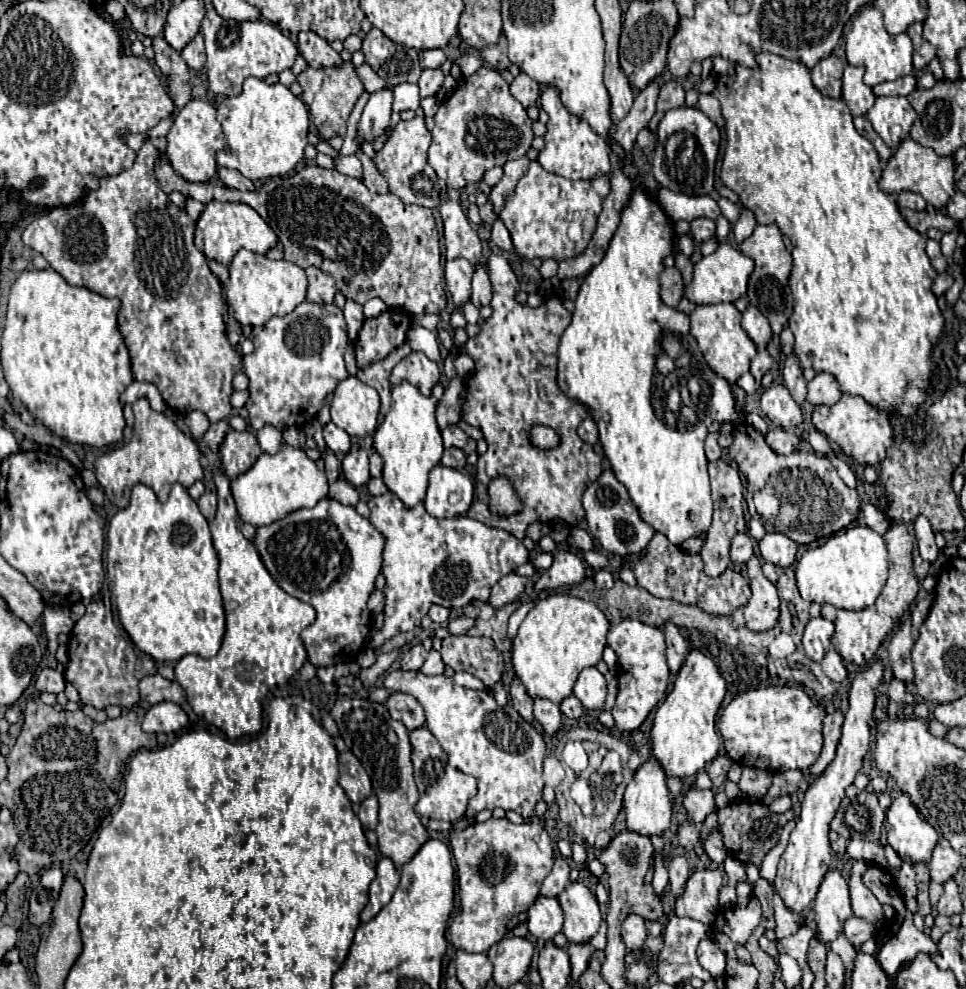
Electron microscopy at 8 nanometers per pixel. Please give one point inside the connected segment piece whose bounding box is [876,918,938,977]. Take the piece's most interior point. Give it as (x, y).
(903, 948)

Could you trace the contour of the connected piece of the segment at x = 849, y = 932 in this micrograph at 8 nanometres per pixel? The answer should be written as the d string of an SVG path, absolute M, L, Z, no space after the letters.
M850 916L844 922L844 934L850 940L850 944L860 946L860 944L864 944L866 940L870 940L874 936L874 926L870 922L866 922L864 918Z

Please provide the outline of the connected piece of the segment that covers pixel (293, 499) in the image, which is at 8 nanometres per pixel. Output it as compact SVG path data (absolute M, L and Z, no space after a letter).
M282 444L276 454L260 454L250 470L230 480L230 488L240 520L256 528L268 526L298 508L312 508L328 496L326 474L318 470L302 448L292 448L290 444Z

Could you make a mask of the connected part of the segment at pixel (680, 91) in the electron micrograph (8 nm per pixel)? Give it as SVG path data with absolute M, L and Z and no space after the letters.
M670 80L670 82L664 82L662 90L660 90L660 96L658 96L658 108L656 108L656 114L654 118L650 120L648 128L652 132L656 132L658 128L658 122L662 120L662 116L672 110L672 108L678 108L678 106L684 106L684 88L680 82L676 80Z

